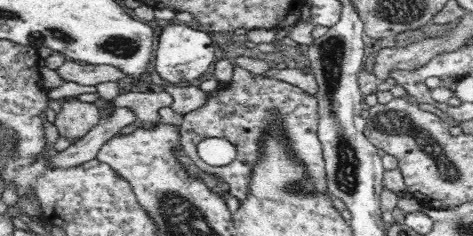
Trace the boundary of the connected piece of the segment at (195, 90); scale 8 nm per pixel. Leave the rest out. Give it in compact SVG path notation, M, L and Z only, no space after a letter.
M228 80L228 82L218 81L218 83L217 89L212 93L203 92L197 87L196 83L186 87L171 85L165 88L164 92L172 96L172 110L178 112L178 114L185 115L201 108L208 102L209 98L216 96L218 92L228 90L232 86L231 80Z

